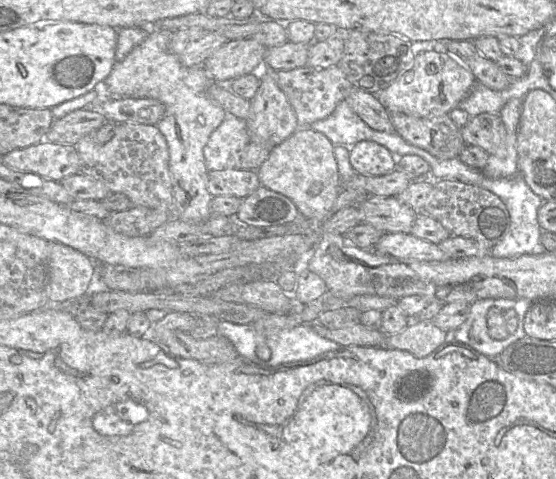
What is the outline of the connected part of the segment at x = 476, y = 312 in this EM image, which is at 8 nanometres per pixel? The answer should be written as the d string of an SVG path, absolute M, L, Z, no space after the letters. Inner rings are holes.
M486 298L471 303L467 319L454 332L448 333L449 342L463 343L475 351L494 359L510 344L526 336L523 321L533 302L528 299ZM491 308L499 312L513 309L517 314L515 331L502 340L492 339L487 330L487 313Z

